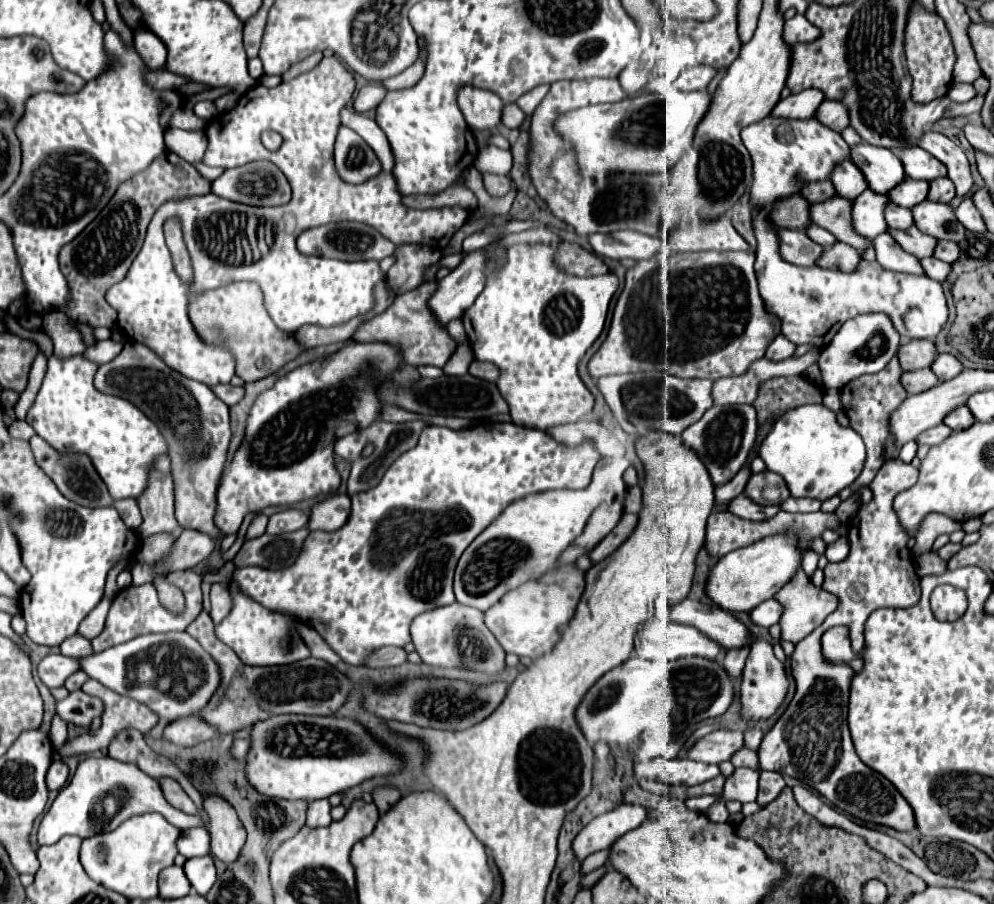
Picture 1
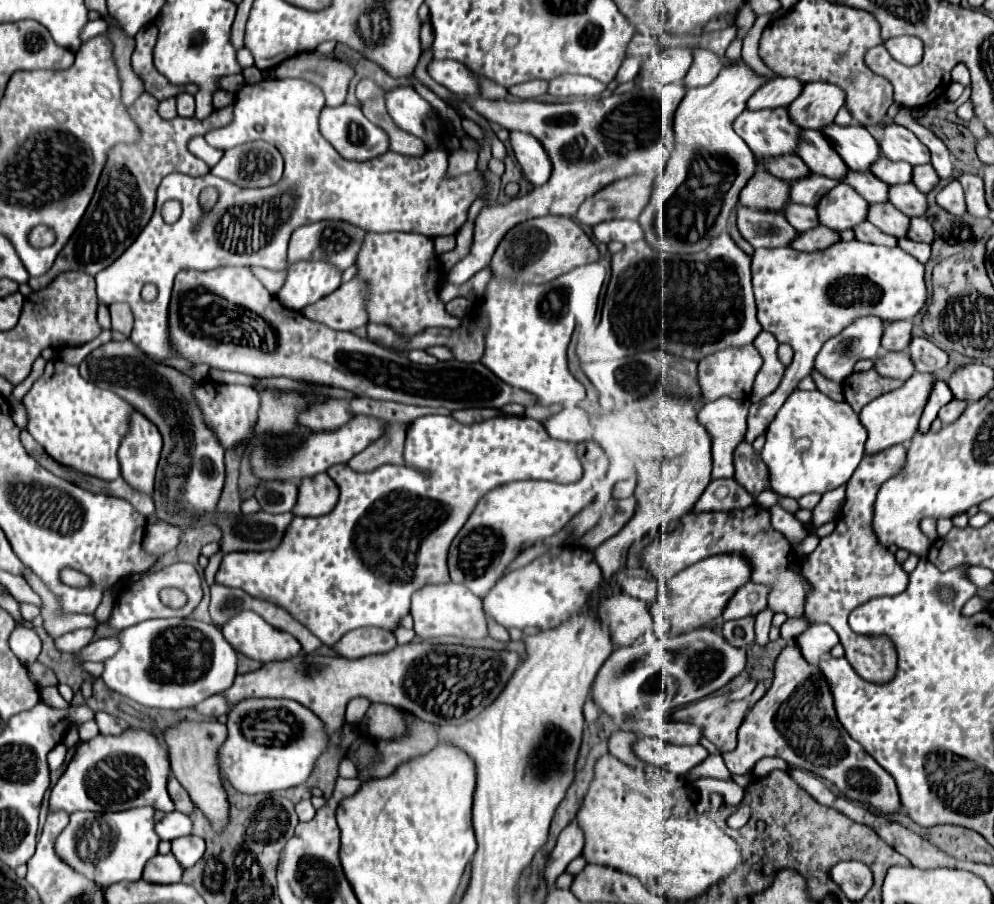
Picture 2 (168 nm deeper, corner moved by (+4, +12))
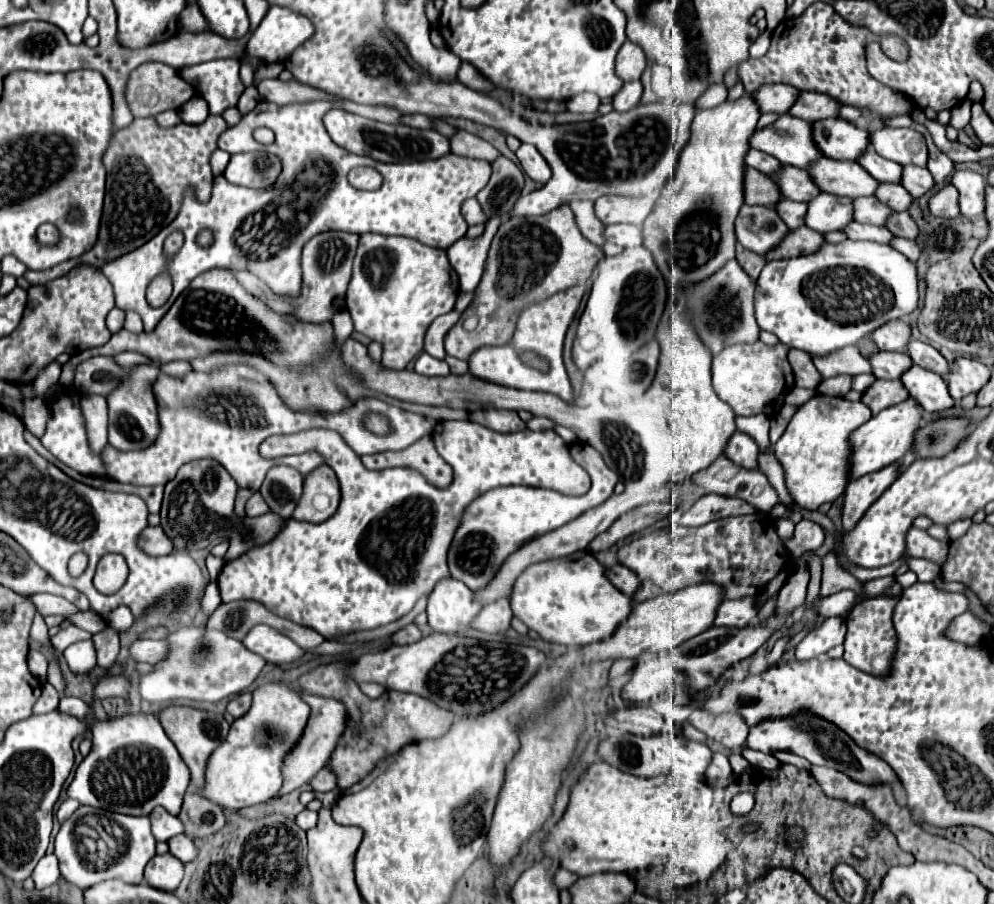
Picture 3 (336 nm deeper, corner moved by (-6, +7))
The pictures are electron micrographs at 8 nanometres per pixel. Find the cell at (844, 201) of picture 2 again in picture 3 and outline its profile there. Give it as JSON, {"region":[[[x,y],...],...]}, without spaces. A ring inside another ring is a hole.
{"region":[[[822,192],[808,204],[808,214],[806,214],[806,226],[816,230],[816,232],[834,232],[834,230],[844,230],[846,224],[854,222],[854,210],[852,210],[852,200],[826,194]]]}

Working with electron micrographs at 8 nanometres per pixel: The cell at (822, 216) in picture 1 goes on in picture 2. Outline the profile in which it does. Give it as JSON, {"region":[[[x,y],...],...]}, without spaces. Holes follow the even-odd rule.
{"region":[[[808,173],[808,177],[802,177],[800,181],[790,183],[790,199],[794,203],[816,207],[816,201],[828,189],[832,189],[832,185],[838,185],[838,181],[822,177],[822,175],[816,175],[816,173]]]}

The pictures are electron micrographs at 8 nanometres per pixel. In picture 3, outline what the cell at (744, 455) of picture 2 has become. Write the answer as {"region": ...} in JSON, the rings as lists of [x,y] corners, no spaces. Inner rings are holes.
{"region":[[[738,430],[734,432],[734,436],[730,438],[724,454],[734,464],[738,464],[738,466],[742,466],[746,470],[758,470],[758,454],[760,454],[760,450],[758,450],[756,442],[744,432],[738,432]]]}

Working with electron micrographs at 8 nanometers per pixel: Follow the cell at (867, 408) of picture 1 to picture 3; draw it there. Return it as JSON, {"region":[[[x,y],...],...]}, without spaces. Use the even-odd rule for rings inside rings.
{"region":[[[876,380],[864,394],[862,402],[872,410],[872,414],[878,414],[880,410],[898,404],[906,400],[910,394],[906,394],[906,388],[900,380]]]}

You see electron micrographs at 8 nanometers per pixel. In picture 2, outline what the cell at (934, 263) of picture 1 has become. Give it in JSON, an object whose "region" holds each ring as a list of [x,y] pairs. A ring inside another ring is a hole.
{"region":[[[900,237],[898,247],[904,249],[906,253],[910,253],[912,257],[916,257],[920,263],[926,263],[930,259],[930,245],[926,245],[926,243],[914,243],[914,241],[908,241],[906,237]]]}

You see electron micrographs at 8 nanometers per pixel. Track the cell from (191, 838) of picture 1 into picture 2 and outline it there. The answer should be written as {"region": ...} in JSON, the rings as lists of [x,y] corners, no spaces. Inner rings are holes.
{"region":[[[178,811],[160,813],[160,815],[156,815],[154,831],[156,831],[156,835],[158,835],[160,839],[172,841],[172,839],[176,839],[176,837],[190,835],[190,831],[192,831],[192,821],[190,821],[188,815],[178,813]]]}

